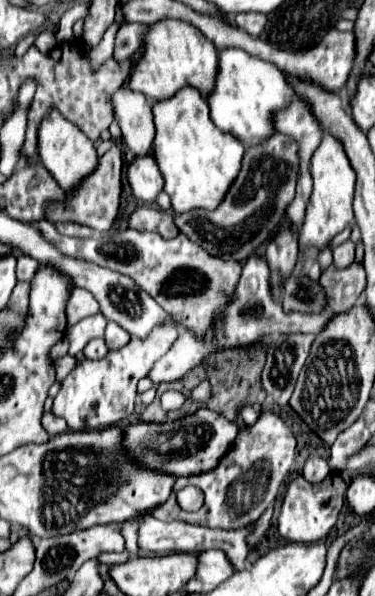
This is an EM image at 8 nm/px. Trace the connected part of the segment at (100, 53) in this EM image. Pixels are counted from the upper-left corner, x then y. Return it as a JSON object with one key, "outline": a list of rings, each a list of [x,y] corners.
{"outline":[[[119,17],[115,19],[109,29],[107,29],[103,35],[101,42],[91,50],[90,61],[93,61],[93,65],[99,65],[101,61],[109,59],[113,55],[113,49],[115,49],[115,35],[119,31],[119,27],[123,25],[125,21]]]}

